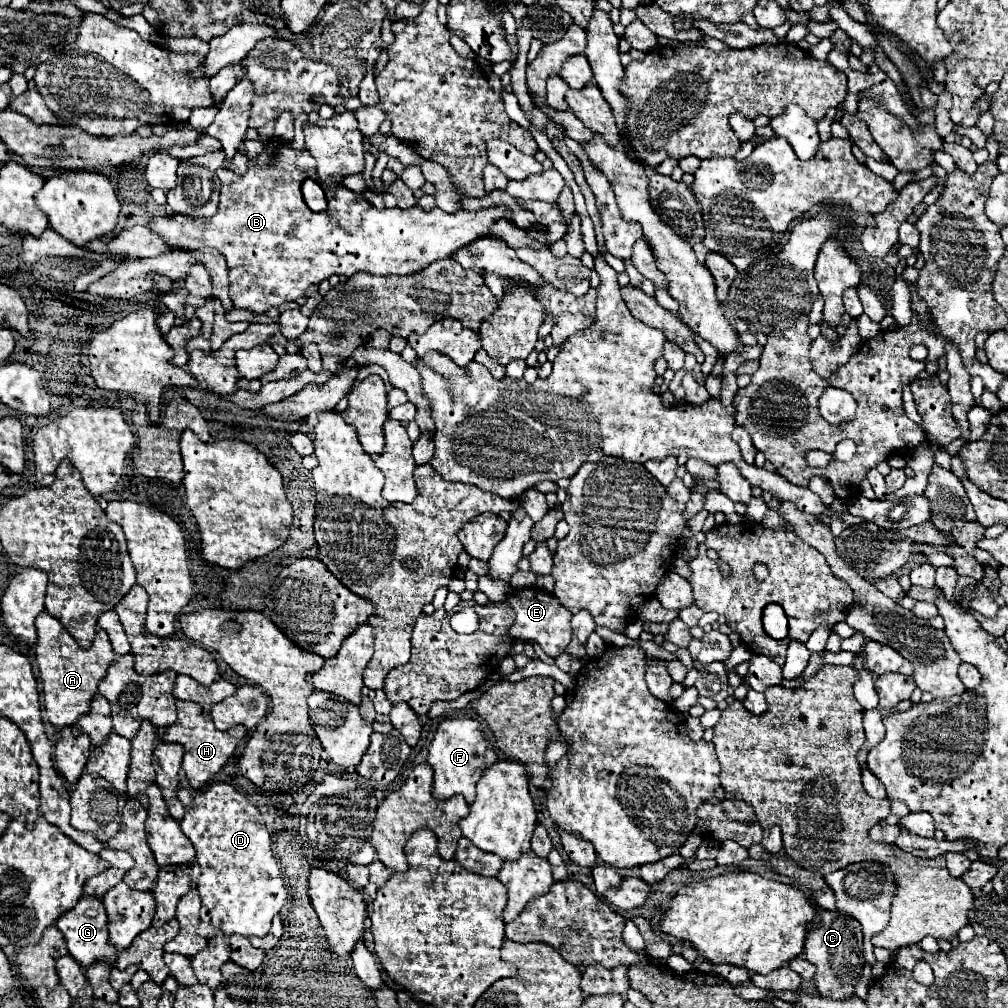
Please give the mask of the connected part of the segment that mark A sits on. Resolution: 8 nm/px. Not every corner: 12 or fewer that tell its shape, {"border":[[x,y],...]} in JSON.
{"border":[[48,612],[36,618],[48,720],[90,712],[116,660],[106,632],[80,648]]}

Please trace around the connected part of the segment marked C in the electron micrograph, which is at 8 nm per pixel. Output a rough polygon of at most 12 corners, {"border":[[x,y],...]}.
{"border":[[818,910],[804,958],[820,996],[846,1000],[862,976],[862,930]]}

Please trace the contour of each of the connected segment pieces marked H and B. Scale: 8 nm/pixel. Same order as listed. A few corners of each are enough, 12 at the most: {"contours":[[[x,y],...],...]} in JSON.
{"contours":[[[176,702],[162,740],[184,746],[182,768],[202,788],[248,734],[214,728],[210,712]],[[270,140],[220,168],[212,218],[162,216],[216,248],[234,308],[264,314],[332,274],[414,274],[490,236],[508,206],[376,210]]]}

